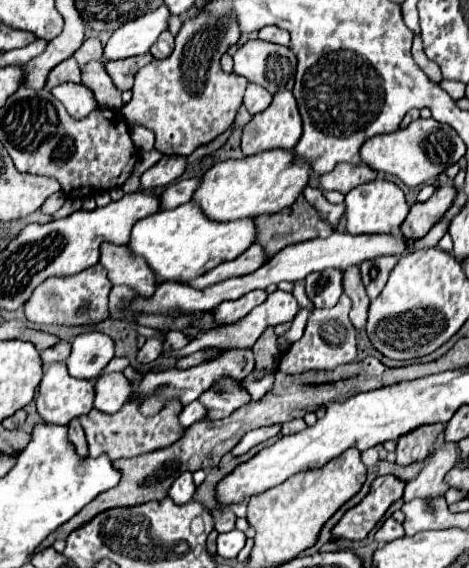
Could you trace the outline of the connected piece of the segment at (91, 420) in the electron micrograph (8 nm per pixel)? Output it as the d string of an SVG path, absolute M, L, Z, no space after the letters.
M169 400L165 404L165 408L155 414L155 416L141 416L137 406L133 402L127 402L119 412L115 414L105 414L99 412L97 408L93 408L89 414L79 416L77 420L81 422L85 434L87 434L87 442L89 442L89 454L91 456L99 456L99 454L109 454L111 460L119 460L119 458L131 458L131 456L139 456L139 454L147 454L159 448L167 448L173 442L177 442L183 434L183 426L177 422L177 414L181 410L181 402L179 400Z

